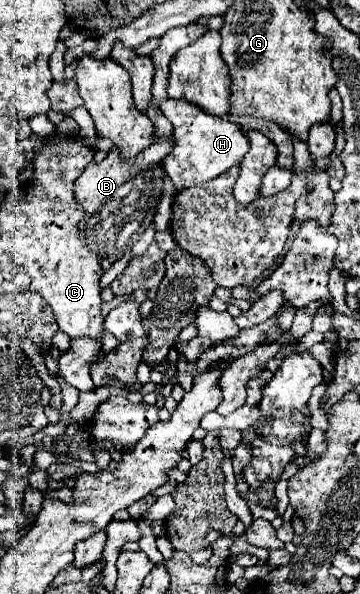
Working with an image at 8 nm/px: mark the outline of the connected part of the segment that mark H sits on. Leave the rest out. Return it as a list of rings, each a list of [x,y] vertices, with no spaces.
[[[167,100],[161,104],[161,112],[173,124],[173,138],[175,138],[173,150],[165,158],[165,170],[173,180],[175,188],[179,190],[205,184],[221,176],[231,166],[239,166],[243,156],[247,154],[249,142],[245,132],[229,120],[211,116],[185,100]]]

